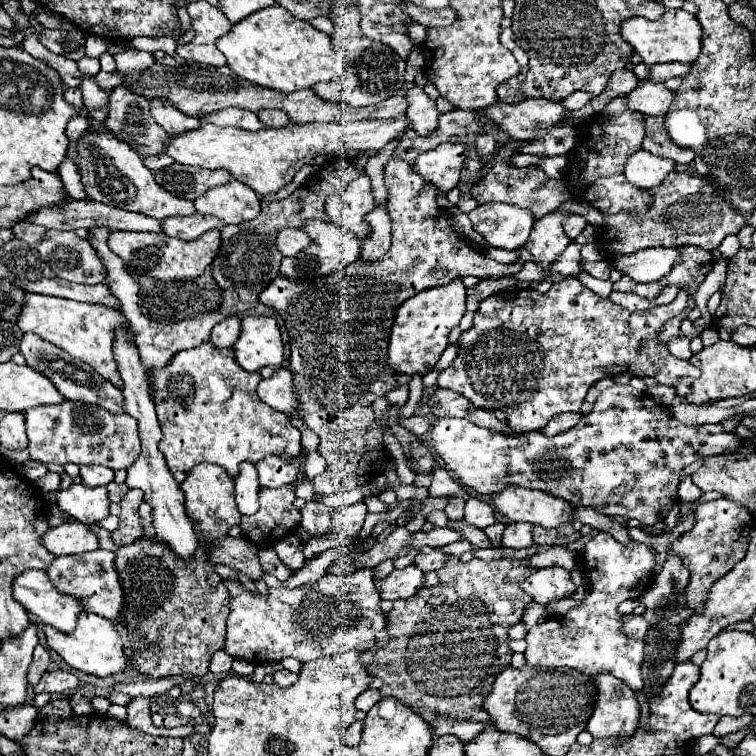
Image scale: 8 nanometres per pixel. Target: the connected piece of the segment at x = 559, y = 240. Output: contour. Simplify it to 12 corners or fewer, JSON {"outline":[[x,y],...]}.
{"outline":[[579,200],[539,218],[525,248],[543,270],[565,250],[573,214],[601,226],[601,212]]}

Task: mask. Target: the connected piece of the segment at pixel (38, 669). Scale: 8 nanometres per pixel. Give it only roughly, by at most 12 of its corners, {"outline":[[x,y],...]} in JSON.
{"outline":[[37,646],[29,666],[31,686],[49,670],[51,656],[47,648]]}

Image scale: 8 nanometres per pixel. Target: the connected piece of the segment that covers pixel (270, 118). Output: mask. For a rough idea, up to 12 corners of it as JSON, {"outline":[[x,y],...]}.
{"outline":[[261,110],[261,122],[283,128],[291,122],[283,110]]}

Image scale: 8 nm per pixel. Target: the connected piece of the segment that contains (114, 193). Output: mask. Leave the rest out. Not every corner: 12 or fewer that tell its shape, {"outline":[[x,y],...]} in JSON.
{"outline":[[87,130],[77,168],[91,200],[157,220],[195,214],[137,152]]}

